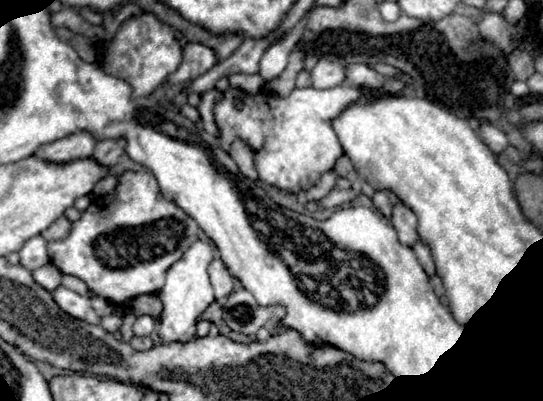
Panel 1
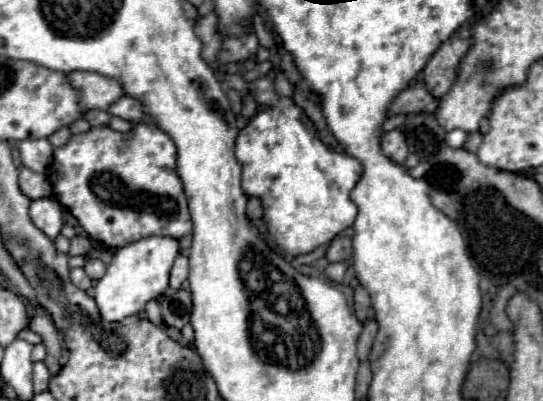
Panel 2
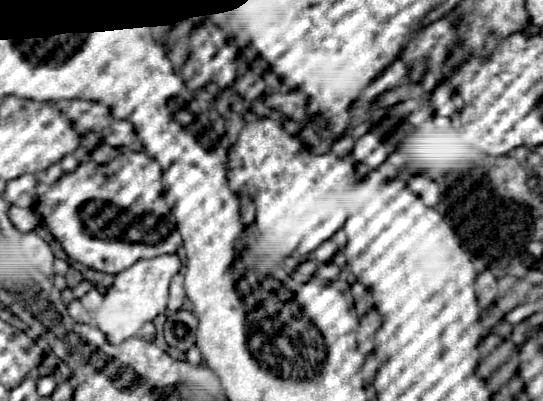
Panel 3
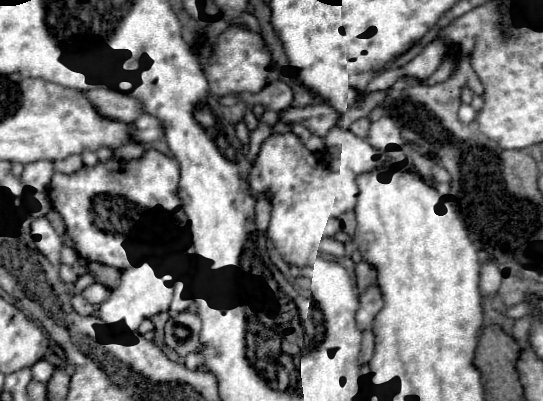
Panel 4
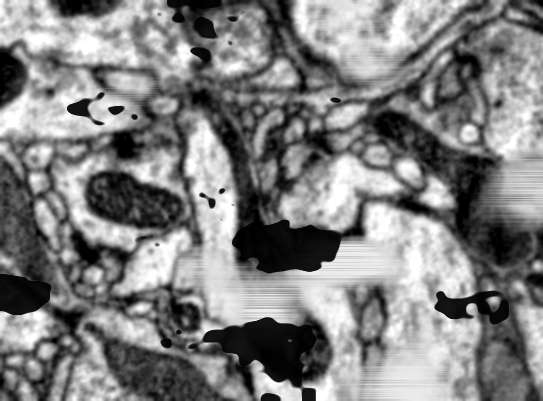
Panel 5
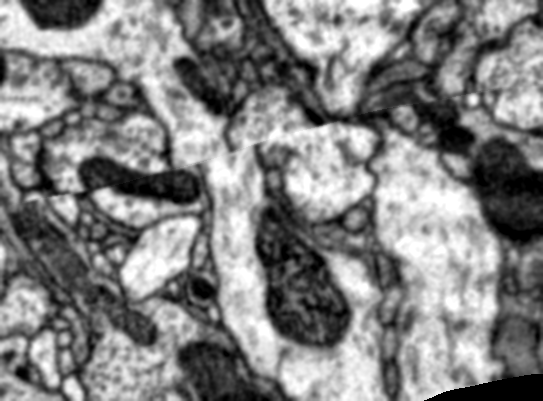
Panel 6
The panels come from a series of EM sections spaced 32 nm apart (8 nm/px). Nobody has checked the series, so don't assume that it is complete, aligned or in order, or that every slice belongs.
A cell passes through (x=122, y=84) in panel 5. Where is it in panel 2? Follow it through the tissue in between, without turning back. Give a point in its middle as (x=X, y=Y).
(x=98, y=92)

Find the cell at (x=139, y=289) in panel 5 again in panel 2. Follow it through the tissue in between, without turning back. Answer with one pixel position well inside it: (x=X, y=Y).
(x=140, y=273)

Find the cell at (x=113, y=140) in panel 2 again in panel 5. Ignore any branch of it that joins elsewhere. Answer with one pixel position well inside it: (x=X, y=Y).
(x=114, y=198)

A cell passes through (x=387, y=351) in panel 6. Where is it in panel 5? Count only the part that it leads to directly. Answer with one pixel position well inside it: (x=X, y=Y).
(x=374, y=351)

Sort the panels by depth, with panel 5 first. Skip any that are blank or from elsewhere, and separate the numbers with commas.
5, 1, 4, 3, 6, 2

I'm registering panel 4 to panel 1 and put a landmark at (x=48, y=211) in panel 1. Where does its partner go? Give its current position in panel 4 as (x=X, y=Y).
(x=72, y=146)

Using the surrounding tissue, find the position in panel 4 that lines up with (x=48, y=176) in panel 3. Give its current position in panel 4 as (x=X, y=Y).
(x=65, y=164)

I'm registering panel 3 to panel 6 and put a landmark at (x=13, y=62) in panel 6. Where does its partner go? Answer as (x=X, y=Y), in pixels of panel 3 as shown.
(x=3, y=106)

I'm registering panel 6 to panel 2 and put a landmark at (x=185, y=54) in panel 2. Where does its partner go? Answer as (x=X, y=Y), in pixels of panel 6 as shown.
(x=169, y=37)

